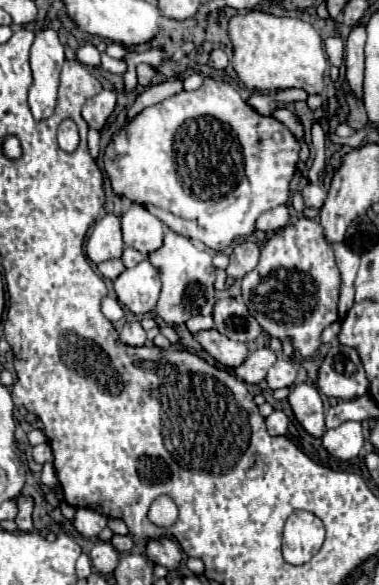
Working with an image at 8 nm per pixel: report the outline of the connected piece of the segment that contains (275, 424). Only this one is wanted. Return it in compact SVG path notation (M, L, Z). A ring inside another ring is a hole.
M274 411L270 417L266 417L266 425L272 437L288 433L288 417L282 411Z

